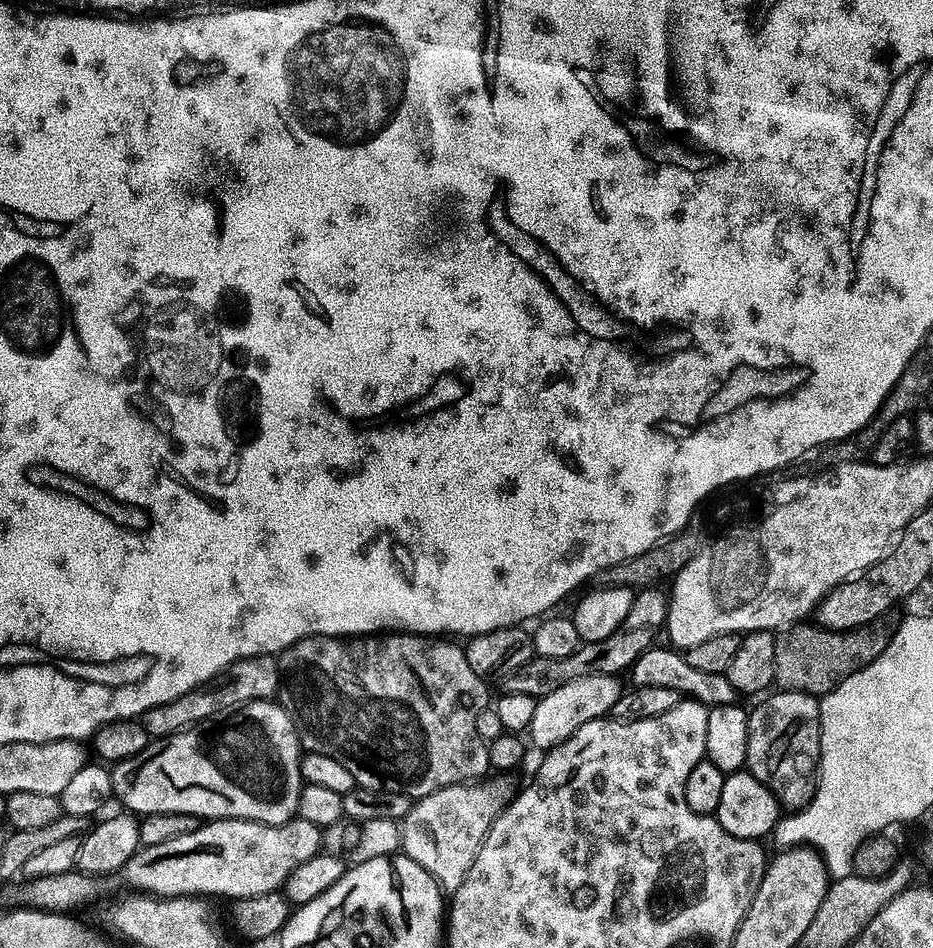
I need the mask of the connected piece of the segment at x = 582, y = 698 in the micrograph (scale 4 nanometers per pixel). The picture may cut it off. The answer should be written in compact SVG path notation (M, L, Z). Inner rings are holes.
M599 676L598 678L578 678L575 682L556 690L544 700L537 703L534 722L528 731L529 739L533 744L542 749L542 752L549 752L558 745L567 742L582 728L592 721L605 719L611 715L618 699L624 693L624 686L615 676Z

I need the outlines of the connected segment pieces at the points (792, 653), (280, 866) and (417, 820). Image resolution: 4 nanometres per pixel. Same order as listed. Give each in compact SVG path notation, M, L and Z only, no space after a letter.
M885 618L867 628L850 632L826 631L817 625L795 625L783 631L776 642L775 676L777 687L785 692L806 693L823 698L843 681L870 667L886 652L895 636L895 623Z
M299 818L282 826L255 824L253 820L214 820L205 823L194 834L182 834L182 838L174 838L174 842L141 848L124 867L122 879L132 887L129 889L161 900L177 900L183 896L221 896L224 900L232 900L231 902L253 900L259 896L269 896L272 892L280 892L300 866L321 855L323 842L323 831Z
M504 774L478 783L464 783L419 799L401 823L401 851L439 883L442 892L453 896L470 872L494 822L515 799L514 784Z

